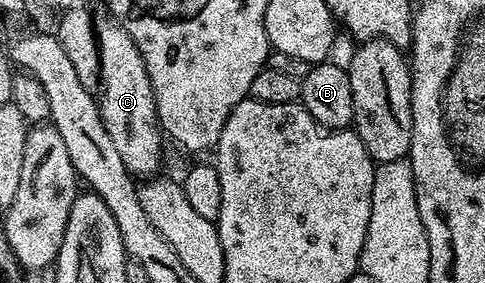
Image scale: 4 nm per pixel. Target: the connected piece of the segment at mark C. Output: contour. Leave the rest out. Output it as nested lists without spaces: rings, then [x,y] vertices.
[[[112,19],[98,20],[95,25],[97,54],[101,71],[99,74],[99,104],[103,127],[115,142],[120,158],[134,178],[149,179],[158,172],[161,165],[161,141],[163,130],[157,120],[157,104],[143,63],[139,47],[127,35],[127,31]]]

